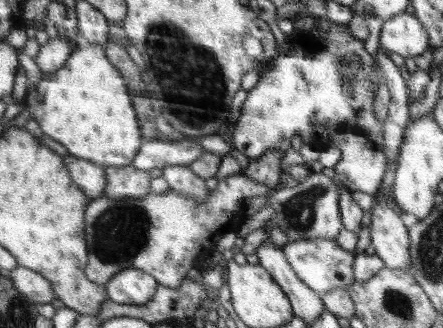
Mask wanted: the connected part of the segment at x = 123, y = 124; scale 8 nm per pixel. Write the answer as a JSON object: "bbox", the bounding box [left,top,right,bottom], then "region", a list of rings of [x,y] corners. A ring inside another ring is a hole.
{"bbox":[24,45,141,167],"region":[[[100,45],[76,46],[61,69],[55,74],[43,77],[37,86],[29,88],[28,94],[24,97],[24,104],[31,119],[39,123],[41,131],[65,147],[71,156],[105,167],[123,167],[131,165],[138,155],[137,149],[141,145],[141,137],[131,97],[128,95],[123,77],[107,60]]]}

